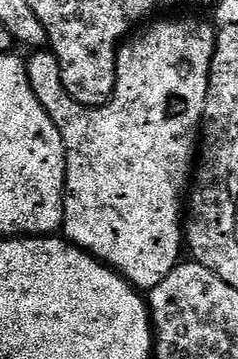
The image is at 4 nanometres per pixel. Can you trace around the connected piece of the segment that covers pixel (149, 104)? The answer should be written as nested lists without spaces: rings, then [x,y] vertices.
[[[162,18],[154,22],[159,22],[159,24],[151,23],[149,25],[151,28],[147,32],[139,31],[137,35],[127,39],[119,47],[114,93],[103,108],[80,106],[66,93],[60,78],[60,66],[55,62],[53,55],[49,51],[35,51],[31,55],[34,57],[25,61],[28,82],[32,86],[32,94],[36,94],[36,98],[40,98],[40,106],[44,106],[44,110],[48,114],[48,118],[52,118],[56,130],[60,130],[60,138],[64,142],[64,150],[66,151],[66,205],[64,206],[64,218],[60,229],[61,235],[69,240],[75,248],[84,249],[88,255],[95,256],[97,260],[101,260],[106,267],[113,268],[132,287],[139,290],[149,290],[160,286],[160,282],[164,282],[164,278],[168,278],[168,274],[172,274],[172,270],[184,256],[184,193],[191,183],[192,169],[196,164],[196,145],[200,140],[202,115],[208,98],[210,63],[214,57],[214,42],[216,39],[215,29],[213,27],[210,29],[202,20],[166,19],[170,18]]]

